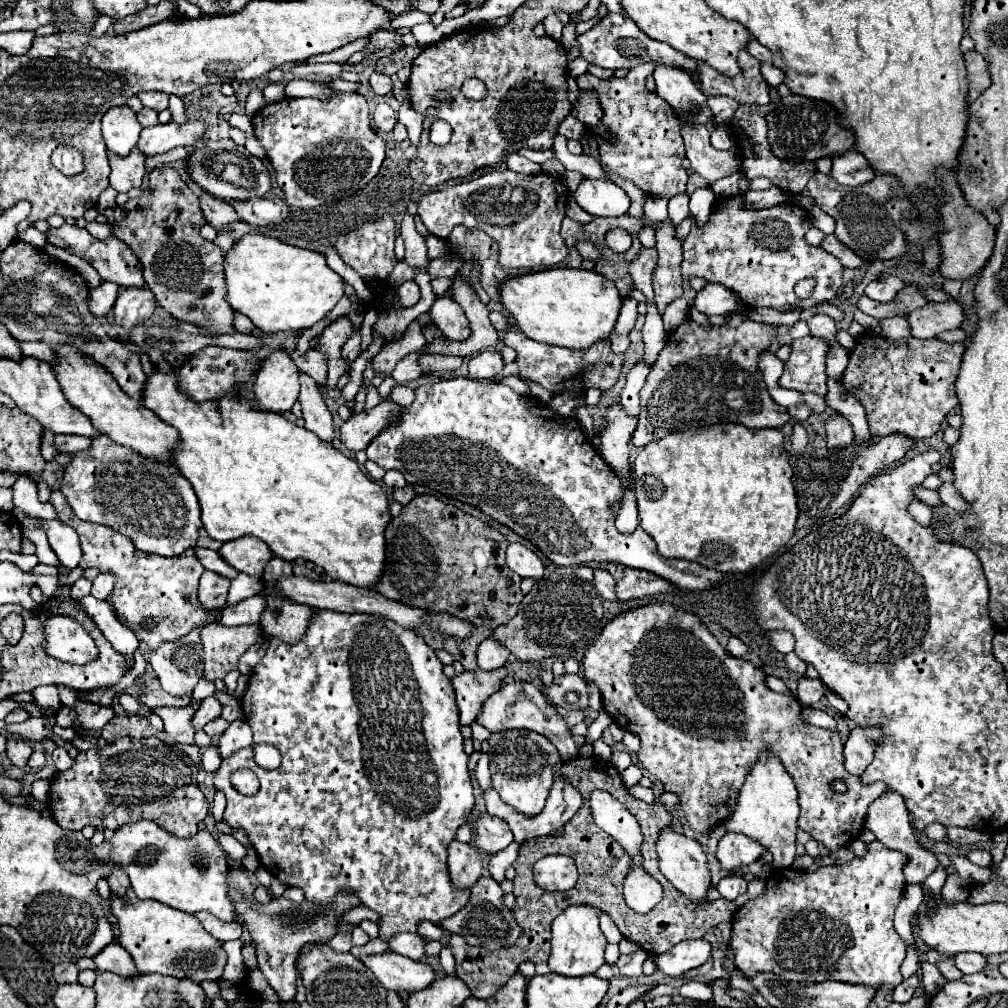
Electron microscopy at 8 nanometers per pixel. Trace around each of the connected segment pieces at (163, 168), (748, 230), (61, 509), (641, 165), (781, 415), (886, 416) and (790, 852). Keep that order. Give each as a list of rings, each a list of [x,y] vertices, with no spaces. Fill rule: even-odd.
[[[158,165],[148,173],[148,189],[124,205],[114,209],[114,237],[124,241],[142,263],[142,273],[148,289],[156,295],[160,307],[164,307],[172,317],[192,323],[204,329],[204,335],[228,335],[234,333],[234,313],[224,299],[224,253],[216,243],[202,239],[200,227],[206,223],[200,213],[198,195],[170,165]]]
[[[722,199],[710,221],[704,227],[692,223],[692,231],[684,241],[682,277],[704,277],[706,281],[722,283],[742,297],[748,307],[814,307],[820,301],[828,301],[840,293],[842,265],[824,249],[808,245],[804,239],[812,227],[806,209],[794,203],[776,205],[770,209],[740,209],[740,199]],[[812,277],[816,289],[808,299],[800,299],[794,287],[800,279]]]
[[[52,491],[48,503],[54,505],[58,519],[70,525],[80,537],[82,561],[78,567],[96,567],[100,573],[112,573],[116,577],[116,589],[112,589],[106,601],[112,603],[118,621],[134,631],[134,635],[150,649],[156,649],[162,641],[174,641],[194,627],[204,627],[210,623],[208,611],[204,611],[196,599],[196,575],[204,573],[204,567],[194,557],[192,549],[178,557],[142,553],[122,533],[98,523],[80,521],[72,509],[68,509],[66,497],[60,491]]]
[[[644,63],[636,69],[630,69],[624,79],[598,79],[590,73],[584,73],[578,77],[578,87],[598,91],[600,105],[604,109],[604,125],[616,137],[614,143],[596,137],[600,147],[600,161],[606,163],[614,173],[634,181],[648,195],[660,193],[674,197],[686,191],[688,175],[682,167],[682,159],[686,157],[684,141],[680,133],[680,121],[674,117],[672,107],[644,87],[644,79],[652,71],[654,63]]]
[[[728,315],[726,323],[716,327],[708,325],[702,327],[698,323],[684,321],[684,325],[676,327],[672,333],[668,333],[666,347],[660,351],[656,365],[652,367],[648,379],[640,390],[640,423],[632,435],[632,443],[636,447],[644,447],[652,441],[658,441],[670,433],[680,433],[686,429],[696,427],[710,427],[718,423],[742,423],[746,427],[782,427],[788,423],[791,417],[787,408],[776,405],[772,397],[766,391],[766,385],[762,381],[762,373],[758,369],[758,353],[762,349],[770,347],[770,339],[776,337],[776,327],[760,323],[756,327],[748,321],[736,321],[740,315]]]
[[[906,319],[880,321],[880,325],[880,333],[868,331],[850,353],[842,385],[864,405],[870,433],[878,437],[890,433],[904,433],[914,439],[932,437],[958,405],[954,383],[966,347],[964,343],[948,345],[938,339],[914,339]]]
[[[760,753],[756,765],[748,771],[748,777],[738,793],[736,811],[724,823],[728,831],[744,833],[760,841],[774,857],[774,867],[790,867],[796,859],[796,829],[798,829],[798,793],[792,777],[784,769],[782,761],[774,753]]]

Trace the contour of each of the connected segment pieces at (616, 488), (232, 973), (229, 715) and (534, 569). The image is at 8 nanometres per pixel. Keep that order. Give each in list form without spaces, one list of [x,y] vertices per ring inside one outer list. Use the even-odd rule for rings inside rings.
[[[454,377],[438,383],[428,383],[416,389],[416,401],[404,409],[402,421],[384,429],[366,449],[368,459],[382,469],[408,473],[408,483],[424,485],[432,491],[456,501],[478,507],[494,521],[512,529],[518,537],[536,545],[554,565],[606,565],[620,563],[660,575],[678,589],[708,591],[720,583],[732,581],[732,575],[722,575],[716,569],[700,567],[696,561],[668,559],[658,553],[656,541],[638,525],[634,533],[620,533],[614,525],[612,503],[622,497],[622,485],[608,463],[596,453],[596,447],[584,435],[576,419],[564,419],[540,399],[520,395],[510,387],[494,381],[474,381]]]
[[[242,941],[226,942],[226,945],[223,945],[223,949],[226,949],[226,953],[228,953],[228,965],[226,965],[226,971],[223,971],[224,980],[240,983],[244,979],[244,971],[246,971],[241,954]]]
[[[216,691],[216,695],[218,695],[220,703],[222,703],[222,717],[224,717],[226,721],[232,723],[232,721],[244,717],[244,715],[242,715],[242,709],[240,709],[240,701],[238,701],[236,697],[232,697],[232,695],[228,695],[228,693],[218,693],[218,691]]]
[[[512,543],[508,545],[508,551],[506,551],[506,565],[516,573],[520,575],[522,579],[534,579],[534,581],[540,581],[542,575],[544,575],[544,565],[540,561],[540,557],[520,545],[520,543]]]

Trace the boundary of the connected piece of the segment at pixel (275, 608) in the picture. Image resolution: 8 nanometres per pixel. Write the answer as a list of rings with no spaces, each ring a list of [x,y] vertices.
[[[286,601],[286,605],[268,605],[262,613],[260,627],[268,637],[280,637],[288,643],[302,639],[314,609]]]

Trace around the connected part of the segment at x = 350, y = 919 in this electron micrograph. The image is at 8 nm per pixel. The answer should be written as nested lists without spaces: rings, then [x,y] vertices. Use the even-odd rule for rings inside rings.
[[[360,905],[358,907],[355,907],[354,909],[351,909],[350,911],[348,911],[348,913],[345,913],[342,916],[341,923],[359,925],[362,920],[371,920],[377,922],[379,918],[380,915],[377,912],[364,907],[363,905]]]

